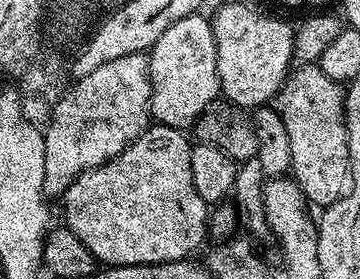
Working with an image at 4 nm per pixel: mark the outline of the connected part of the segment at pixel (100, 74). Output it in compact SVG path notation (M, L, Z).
M143 53L124 54L124 58L112 58L112 62L104 62L104 66L92 70L92 74L77 77L73 81L75 84L59 98L58 105L50 116L50 125L45 125L44 128L44 188L47 197L61 197L81 172L107 164L150 127L152 113L149 70L149 59Z

